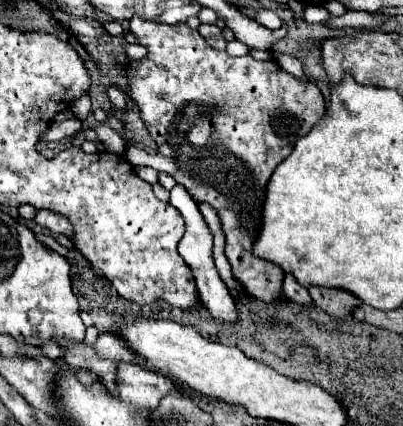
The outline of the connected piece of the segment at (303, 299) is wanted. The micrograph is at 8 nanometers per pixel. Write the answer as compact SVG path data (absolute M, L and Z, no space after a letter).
M286 273L282 291L284 291L286 299L290 299L290 301L294 301L294 303L300 303L300 305L312 305L312 297L310 297L308 289L302 287L302 285L292 277L292 273Z

